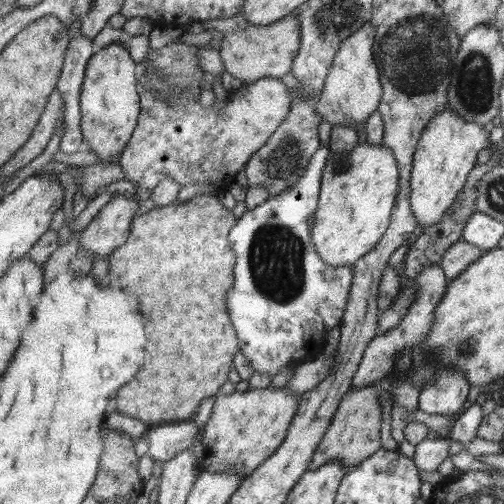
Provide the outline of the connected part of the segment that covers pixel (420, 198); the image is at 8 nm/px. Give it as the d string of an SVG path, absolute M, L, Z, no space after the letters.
M448 104L428 121L413 154L410 179L410 208L420 226L434 226L446 216L467 181L469 172L476 168L478 153L496 145L491 144L488 137L482 125L466 122Z

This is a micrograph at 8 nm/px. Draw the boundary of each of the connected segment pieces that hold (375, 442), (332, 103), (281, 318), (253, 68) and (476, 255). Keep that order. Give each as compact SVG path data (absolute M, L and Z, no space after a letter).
M375 385L346 391L336 409L334 419L330 422L326 434L314 452L309 471L316 471L328 462L340 462L344 470L349 471L360 466L360 462L372 457L372 454L380 450L382 405L376 392Z
M368 21L362 29L345 38L332 61L319 101L315 104L316 112L332 126L355 128L356 124L366 122L378 108L383 90L373 49L375 32L375 26Z
M320 145L309 160L303 177L300 177L294 186L268 197L254 210L244 212L229 234L236 258L236 280L226 296L226 306L230 320L236 328L240 352L243 352L252 370L260 374L273 377L279 370L296 366L296 362L317 356L326 349L323 342L326 333L340 327L343 319L353 279L352 266L335 267L324 262L314 248L311 230L308 227L308 219L312 218L317 210L321 174L329 154L329 146Z
M242 13L230 18L204 21L202 24L205 31L222 32L223 38L216 47L224 63L224 70L242 84L253 84L266 77L281 79L292 71L292 63L301 43L300 23L292 13L266 26L252 24Z
M456 241L442 255L441 269L449 281L462 274L475 260L479 260L484 251L466 241Z

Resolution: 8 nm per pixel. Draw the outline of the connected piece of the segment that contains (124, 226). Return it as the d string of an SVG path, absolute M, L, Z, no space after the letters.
M114 193L108 202L94 219L90 221L79 233L79 245L89 257L94 260L96 257L101 259L108 258L109 254L119 246L122 246L128 238L132 219L136 216L139 208L139 200L136 197L129 197L125 194Z

